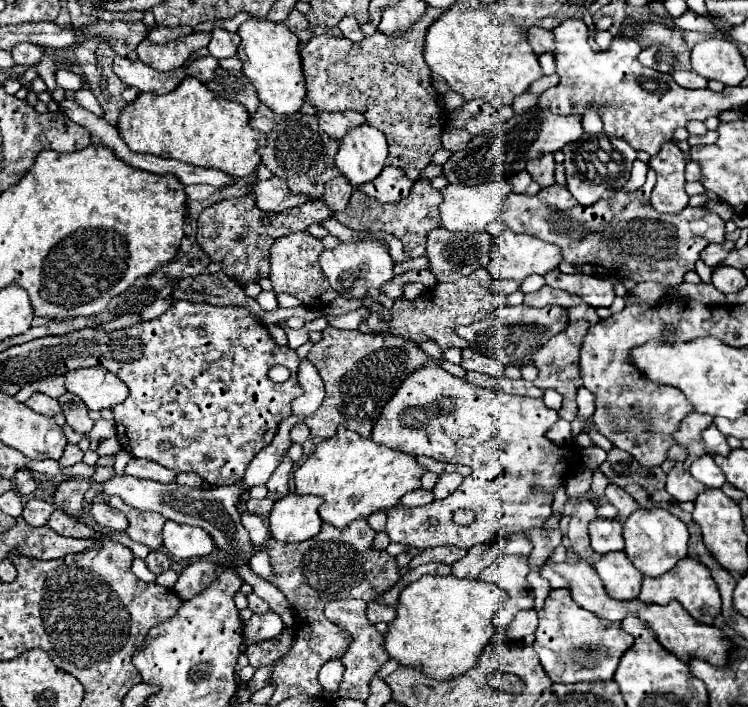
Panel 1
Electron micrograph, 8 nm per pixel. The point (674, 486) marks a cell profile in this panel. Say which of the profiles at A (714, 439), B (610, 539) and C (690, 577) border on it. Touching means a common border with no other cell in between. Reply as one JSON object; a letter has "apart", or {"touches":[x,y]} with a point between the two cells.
{"A":"apart","B":"apart","C":"apart"}

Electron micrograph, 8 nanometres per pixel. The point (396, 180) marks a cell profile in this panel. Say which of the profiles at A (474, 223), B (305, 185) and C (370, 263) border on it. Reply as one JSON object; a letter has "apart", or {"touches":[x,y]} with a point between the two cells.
{"A":"apart","B":"apart","C":"apart"}

